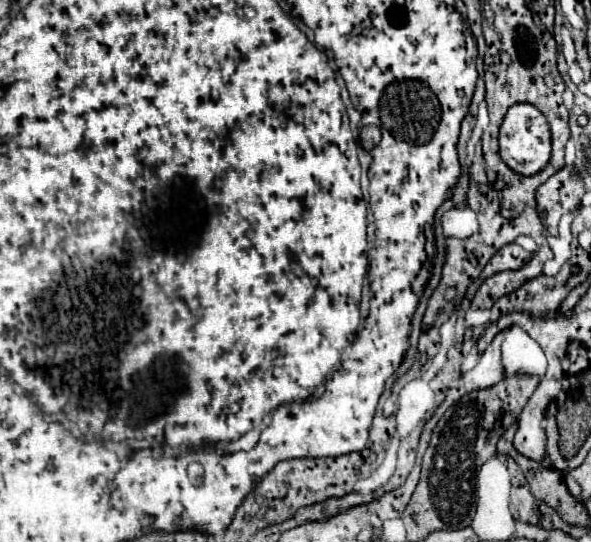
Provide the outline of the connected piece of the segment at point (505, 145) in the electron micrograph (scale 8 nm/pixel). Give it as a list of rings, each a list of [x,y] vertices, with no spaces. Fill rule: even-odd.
[[[515,103],[499,129],[499,153],[501,159],[519,175],[535,175],[541,171],[551,153],[551,135],[549,135],[549,123],[545,115],[531,103]]]

